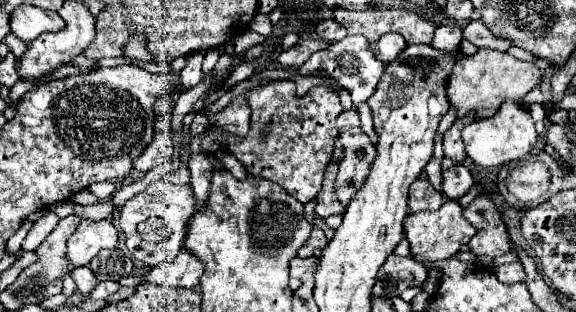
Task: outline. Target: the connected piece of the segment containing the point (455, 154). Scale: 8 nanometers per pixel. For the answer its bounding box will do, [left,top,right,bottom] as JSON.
[443,114,476,165]

